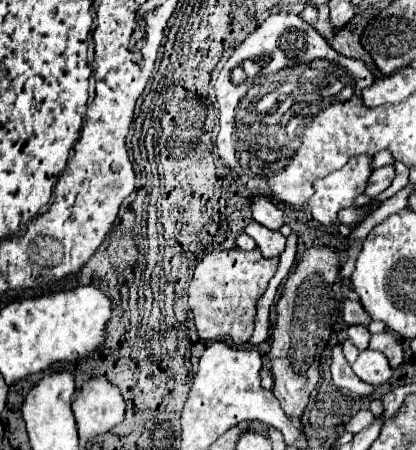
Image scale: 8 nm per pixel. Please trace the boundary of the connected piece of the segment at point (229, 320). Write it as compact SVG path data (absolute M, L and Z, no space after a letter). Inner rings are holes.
M214 250L206 254L194 268L188 286L188 308L194 314L194 324L200 340L230 338L234 344L246 344L254 330L256 300L264 294L268 280L278 268L278 258L264 258L254 250Z

